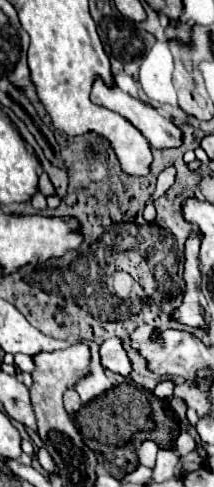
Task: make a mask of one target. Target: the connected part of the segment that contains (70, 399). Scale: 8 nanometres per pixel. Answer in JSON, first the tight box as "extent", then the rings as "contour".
{"extent":[63,388,82,416],"contour":[[[70,388],[65,391],[63,395],[63,402],[66,411],[71,416],[74,415],[74,413],[76,413],[77,411],[79,411],[82,406],[82,402],[79,398],[79,395],[73,388]]]}

